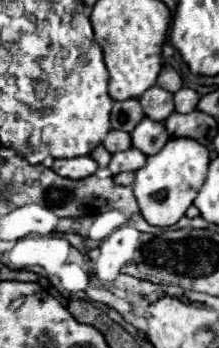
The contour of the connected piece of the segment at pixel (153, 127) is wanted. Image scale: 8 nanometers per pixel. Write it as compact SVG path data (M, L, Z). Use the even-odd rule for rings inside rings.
M143 117L141 123L135 127L135 131L131 133L131 139L133 147L143 151L145 155L155 155L169 141L169 133L165 131L163 123Z

